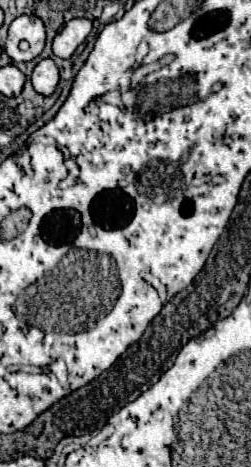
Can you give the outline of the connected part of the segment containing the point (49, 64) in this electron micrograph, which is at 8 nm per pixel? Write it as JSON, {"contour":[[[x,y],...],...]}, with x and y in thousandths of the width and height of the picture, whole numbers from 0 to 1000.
{"contour":[[[179,124],[179,128],[155,128],[147,141],[131,146],[131,158],[124,158],[124,176],[131,176],[131,188],[171,201],[171,206],[195,206],[219,197],[227,180],[235,180],[235,150],[219,141],[219,133],[203,124]]]}

